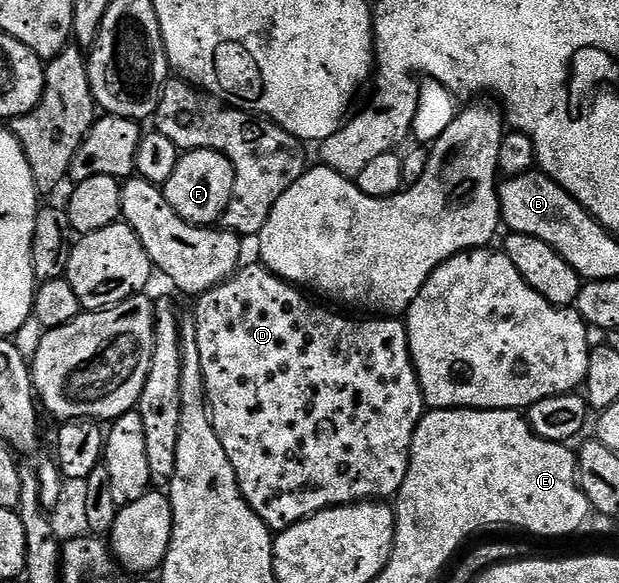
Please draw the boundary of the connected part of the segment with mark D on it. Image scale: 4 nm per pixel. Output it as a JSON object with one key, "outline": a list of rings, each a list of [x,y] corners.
{"outline":[[[261,263],[254,264],[244,264],[234,277],[202,294],[198,298],[199,306],[193,314],[211,422],[217,431],[217,439],[221,439],[221,447],[225,447],[225,455],[229,455],[229,463],[233,463],[233,471],[237,475],[237,483],[243,492],[243,498],[272,531],[288,529],[301,523],[306,517],[312,517],[338,505],[394,498],[401,485],[405,483],[405,475],[409,471],[413,435],[425,412],[421,383],[409,351],[406,324],[402,320],[382,315],[374,319],[363,319],[367,321],[354,321],[351,317],[330,313],[329,310],[314,305],[310,301],[312,298],[302,288],[281,280],[277,274],[269,272]]]}

